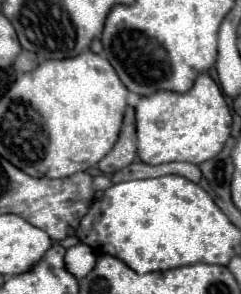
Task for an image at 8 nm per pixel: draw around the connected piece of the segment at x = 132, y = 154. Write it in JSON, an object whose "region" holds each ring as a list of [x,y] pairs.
{"region":[[[128,115],[114,149],[98,163],[98,169],[104,175],[112,175],[114,171],[130,165],[134,159],[136,159],[136,131],[132,123],[132,115]]]}

